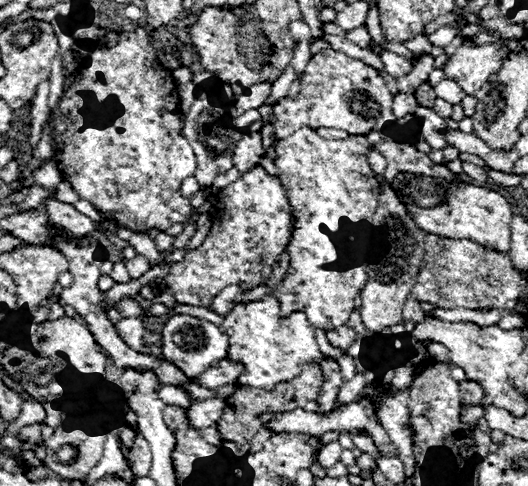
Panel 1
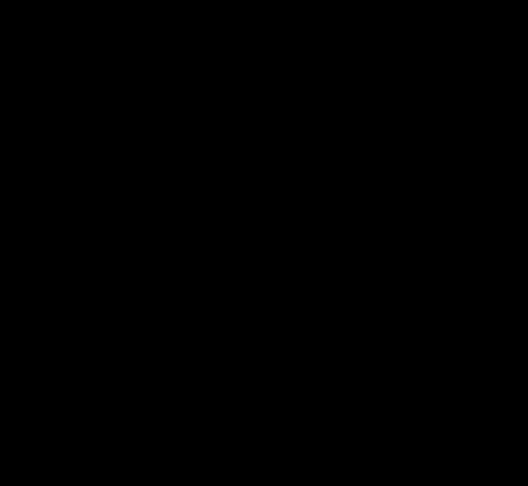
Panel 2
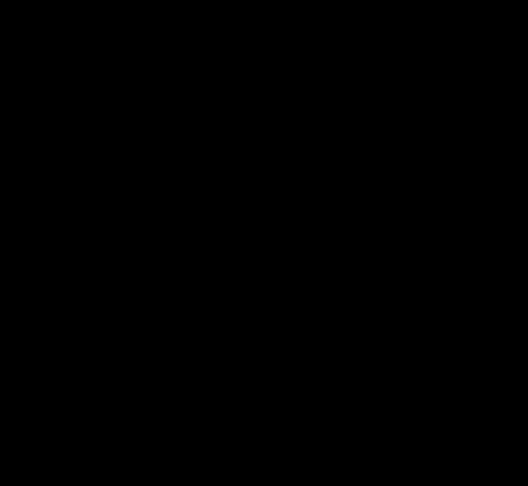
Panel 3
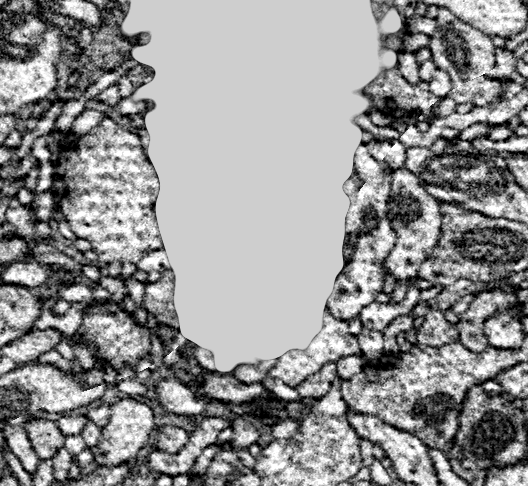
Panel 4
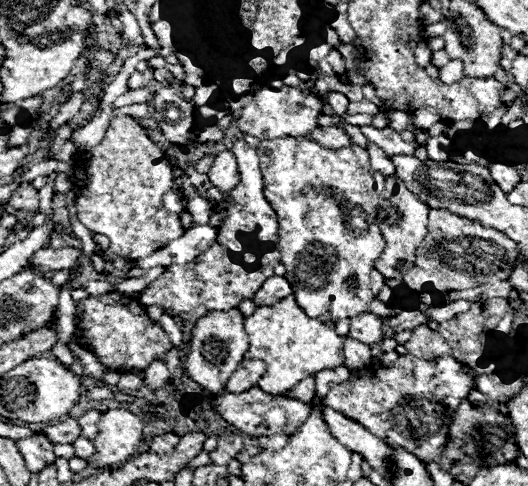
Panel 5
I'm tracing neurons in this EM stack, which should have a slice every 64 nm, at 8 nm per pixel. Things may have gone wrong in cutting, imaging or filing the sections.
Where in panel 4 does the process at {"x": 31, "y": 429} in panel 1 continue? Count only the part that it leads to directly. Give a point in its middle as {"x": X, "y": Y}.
{"x": 63, "y": 459}

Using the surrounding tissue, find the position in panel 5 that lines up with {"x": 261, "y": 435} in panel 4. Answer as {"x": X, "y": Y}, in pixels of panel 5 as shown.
{"x": 249, "y": 444}

